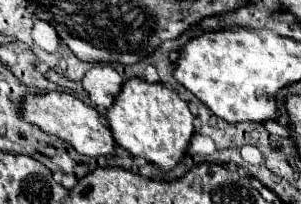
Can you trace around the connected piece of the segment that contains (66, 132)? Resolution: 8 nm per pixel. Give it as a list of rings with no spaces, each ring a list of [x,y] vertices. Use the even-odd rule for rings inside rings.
[[[44,92],[38,96],[28,94],[22,104],[22,118],[30,124],[38,124],[44,132],[58,136],[60,140],[68,142],[78,154],[98,158],[98,156],[112,156],[116,142],[106,120],[88,104],[78,100],[68,92]]]

